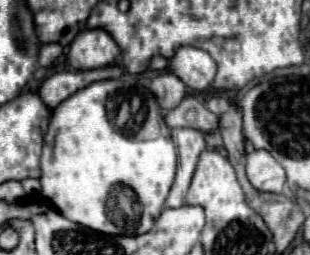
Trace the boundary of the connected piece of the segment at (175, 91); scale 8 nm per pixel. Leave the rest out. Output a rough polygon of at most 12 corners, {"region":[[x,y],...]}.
{"region":[[174,73],[154,77],[150,89],[166,111],[186,95]]}

